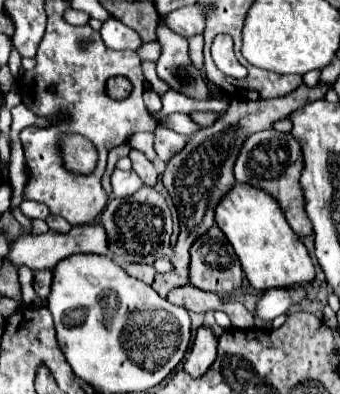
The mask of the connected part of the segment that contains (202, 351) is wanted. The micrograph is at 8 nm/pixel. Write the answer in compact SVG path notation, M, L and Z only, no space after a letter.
M201 326L195 334L195 340L193 340L193 348L189 352L189 358L185 362L185 370L193 376L193 378L199 378L203 376L209 366L215 362L215 356L217 356L217 336L213 334L213 330Z

